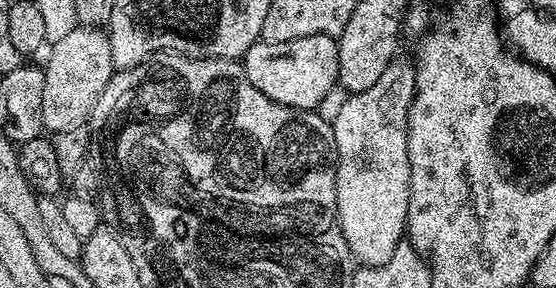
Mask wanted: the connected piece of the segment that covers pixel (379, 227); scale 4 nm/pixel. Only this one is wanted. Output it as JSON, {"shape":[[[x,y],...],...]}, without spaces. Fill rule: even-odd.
{"shape":[[[395,60],[368,88],[347,97],[344,108],[332,123],[338,160],[336,163],[336,208],[338,227],[342,230],[351,255],[362,266],[379,266],[392,258],[392,252],[403,241],[410,195],[410,165],[408,164],[408,112],[414,99],[413,61]]]}

